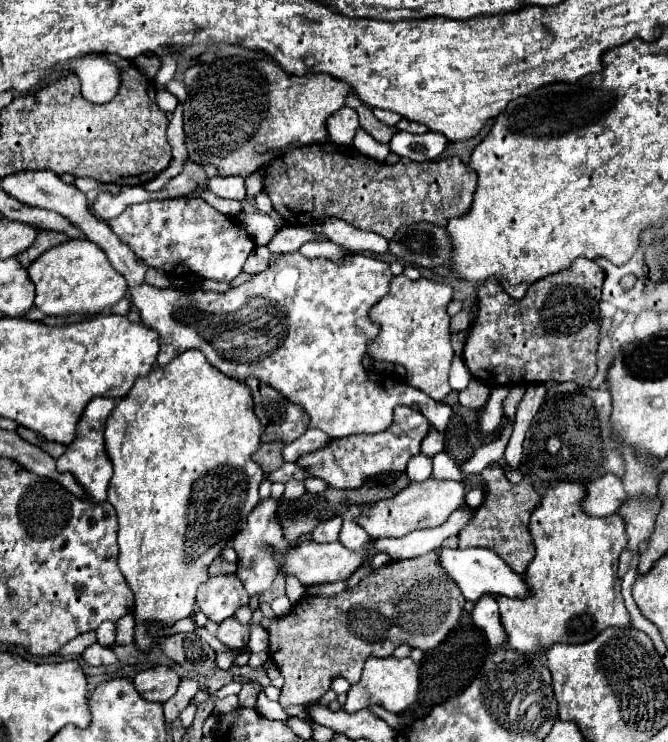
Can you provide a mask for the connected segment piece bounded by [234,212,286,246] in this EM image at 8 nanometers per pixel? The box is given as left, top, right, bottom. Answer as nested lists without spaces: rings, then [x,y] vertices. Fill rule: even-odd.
[[[238,212],[234,214],[234,218],[258,246],[266,246],[272,240],[272,236],[286,224],[284,220],[280,220],[278,214],[274,214],[272,218],[270,214],[262,212]]]

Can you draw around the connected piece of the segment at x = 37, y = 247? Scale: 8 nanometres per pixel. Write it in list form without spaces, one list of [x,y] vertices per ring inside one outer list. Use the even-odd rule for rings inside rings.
[[[42,230],[42,232],[38,232],[38,236],[36,236],[36,240],[34,240],[34,244],[26,250],[26,252],[22,252],[22,254],[18,254],[18,258],[20,258],[20,262],[28,268],[42,252],[46,252],[48,248],[52,248],[52,246],[58,246],[58,244],[62,244],[62,242],[66,242],[68,240],[68,236],[64,234],[64,232],[54,232],[54,230]]]

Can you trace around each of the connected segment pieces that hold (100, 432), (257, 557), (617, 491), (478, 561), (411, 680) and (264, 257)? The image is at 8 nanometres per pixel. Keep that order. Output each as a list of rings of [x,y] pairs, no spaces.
[[[94,398],[80,422],[78,422],[78,436],[76,440],[68,446],[68,450],[58,458],[58,472],[70,472],[78,484],[86,490],[86,494],[92,498],[94,504],[102,504],[106,500],[106,490],[108,490],[108,482],[112,478],[112,462],[106,456],[104,450],[104,428],[106,428],[106,420],[110,416],[110,412],[114,410],[116,402],[114,400],[106,400],[106,398]]]
[[[268,496],[266,500],[260,500],[256,504],[256,508],[250,512],[246,526],[236,534],[234,538],[234,550],[240,556],[240,566],[236,576],[244,582],[244,588],[250,596],[254,594],[262,594],[264,590],[270,588],[272,580],[276,578],[276,560],[272,560],[272,552],[284,552],[284,548],[288,548],[286,540],[284,540],[284,532],[280,528],[278,516],[276,516],[276,508],[278,508],[278,500]]]
[[[606,474],[588,484],[588,496],[582,506],[592,516],[610,516],[618,512],[624,500],[626,500],[626,490],[622,480],[618,476]]]
[[[440,548],[440,564],[446,570],[446,574],[460,586],[464,598],[468,602],[478,602],[482,596],[508,596],[508,598],[528,598],[532,590],[528,588],[522,574],[516,574],[508,568],[508,564],[492,550],[486,548],[466,548],[466,550],[450,550]]]
[[[368,658],[366,666],[364,666],[364,672],[362,672],[362,678],[358,684],[350,686],[348,690],[348,698],[346,698],[346,704],[344,704],[344,710],[346,712],[358,712],[358,710],[364,710],[372,704],[378,704],[390,712],[396,712],[396,714],[402,714],[406,712],[416,700],[418,700],[418,682],[420,682],[420,676],[418,676],[418,664],[412,660],[412,658]]]
[[[254,248],[254,252],[248,256],[246,264],[244,264],[244,272],[250,274],[258,274],[262,270],[266,270],[270,266],[270,250],[268,248]]]

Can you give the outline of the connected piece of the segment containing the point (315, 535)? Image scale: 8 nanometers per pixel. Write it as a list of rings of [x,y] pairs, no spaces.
[[[338,516],[332,518],[332,520],[326,520],[324,524],[316,526],[316,530],[312,532],[312,540],[316,540],[316,542],[336,542],[340,528],[342,528],[342,520]]]

